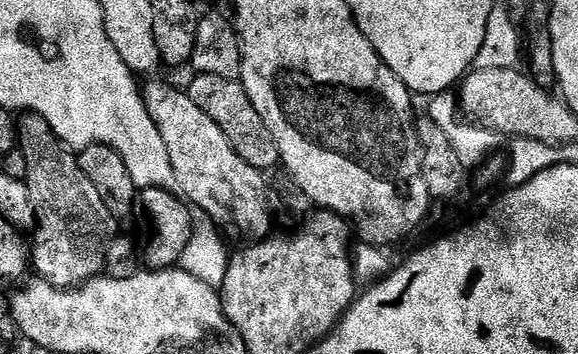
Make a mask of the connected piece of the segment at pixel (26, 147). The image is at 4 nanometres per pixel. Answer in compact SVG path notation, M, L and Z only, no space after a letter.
M23 113L17 119L18 145L27 160L27 174L24 179L26 187L32 192L36 211L36 229L34 246L32 242L32 266L38 269L37 277L54 286L77 288L91 278L97 278L106 269L106 250L112 241L110 229L116 226L116 219L111 214L108 204L96 192L96 184L84 176L78 163L78 154L71 150L52 132L52 128L38 114Z

